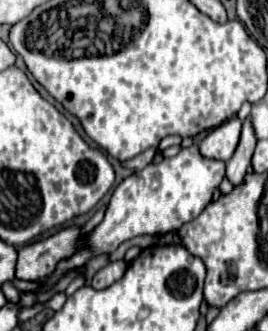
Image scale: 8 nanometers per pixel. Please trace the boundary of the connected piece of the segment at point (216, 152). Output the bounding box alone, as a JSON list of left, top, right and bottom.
[200,118,242,162]

